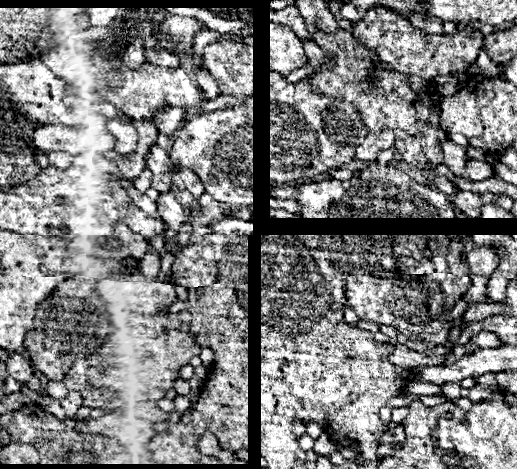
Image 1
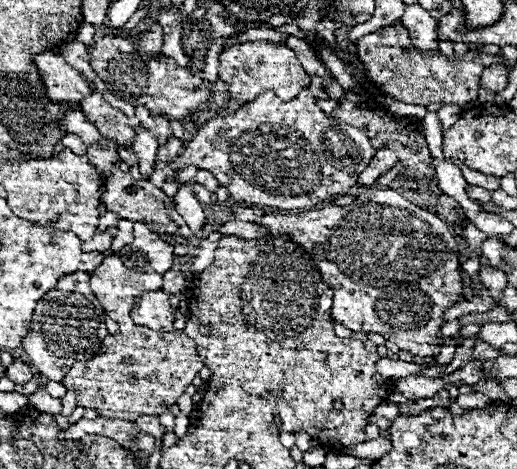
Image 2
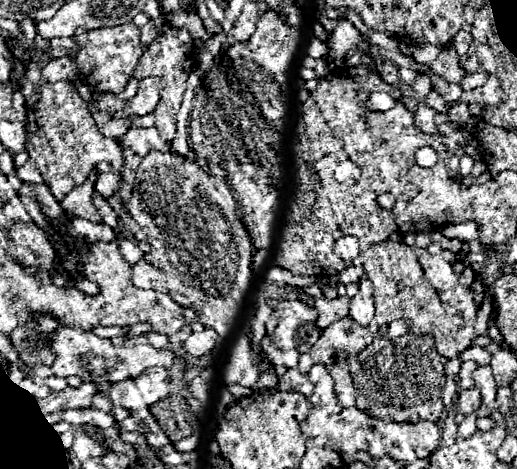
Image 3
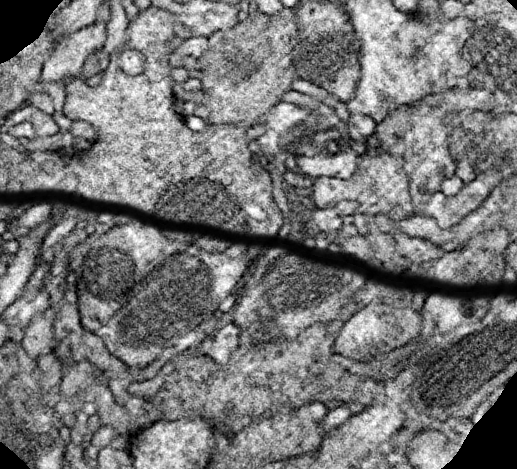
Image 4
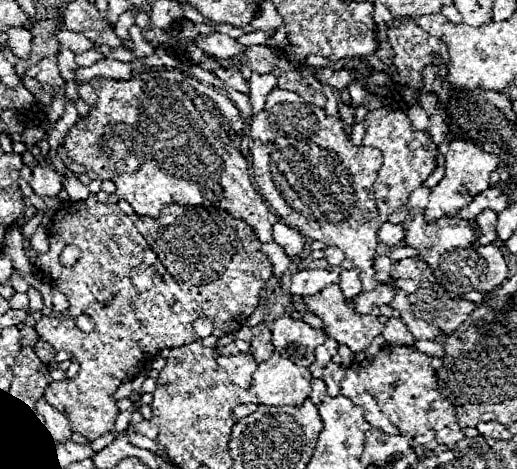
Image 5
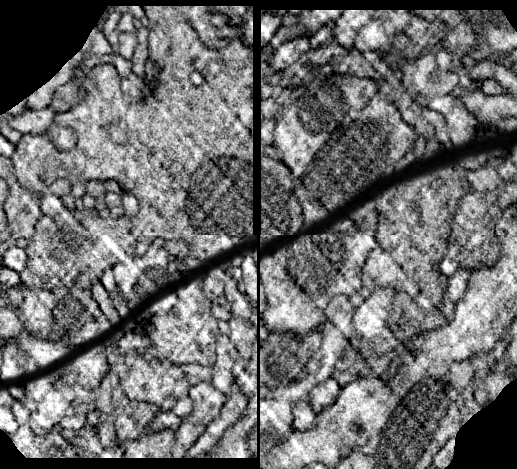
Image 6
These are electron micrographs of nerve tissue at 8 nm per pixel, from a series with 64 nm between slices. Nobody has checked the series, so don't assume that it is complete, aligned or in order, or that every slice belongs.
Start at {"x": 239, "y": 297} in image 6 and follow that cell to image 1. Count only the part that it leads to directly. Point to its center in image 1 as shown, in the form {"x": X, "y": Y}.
{"x": 157, "y": 162}

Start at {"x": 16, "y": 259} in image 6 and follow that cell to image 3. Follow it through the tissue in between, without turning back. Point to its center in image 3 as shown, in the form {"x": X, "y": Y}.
{"x": 480, "y": 355}

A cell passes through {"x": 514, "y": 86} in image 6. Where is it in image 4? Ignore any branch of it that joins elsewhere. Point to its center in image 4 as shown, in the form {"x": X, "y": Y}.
{"x": 75, "y": 459}

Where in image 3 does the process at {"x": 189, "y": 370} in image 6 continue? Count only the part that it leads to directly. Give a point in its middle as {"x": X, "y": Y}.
{"x": 261, "y": 435}

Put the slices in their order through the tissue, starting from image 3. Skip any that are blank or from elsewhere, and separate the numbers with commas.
3, 5, 2, 1, 4, 6

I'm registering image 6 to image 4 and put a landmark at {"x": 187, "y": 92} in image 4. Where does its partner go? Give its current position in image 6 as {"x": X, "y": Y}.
{"x": 96, "y": 195}

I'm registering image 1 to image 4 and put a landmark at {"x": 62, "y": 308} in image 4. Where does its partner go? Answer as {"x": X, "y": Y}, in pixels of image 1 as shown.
{"x": 474, "y": 305}

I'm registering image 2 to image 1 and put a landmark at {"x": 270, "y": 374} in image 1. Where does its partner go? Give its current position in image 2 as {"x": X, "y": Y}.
{"x": 259, "y": 382}

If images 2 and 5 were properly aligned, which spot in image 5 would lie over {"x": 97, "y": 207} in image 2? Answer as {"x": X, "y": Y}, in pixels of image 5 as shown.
{"x": 362, "y": 360}

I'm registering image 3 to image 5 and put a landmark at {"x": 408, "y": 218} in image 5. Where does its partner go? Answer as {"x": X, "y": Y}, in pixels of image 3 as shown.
{"x": 173, "y": 343}

